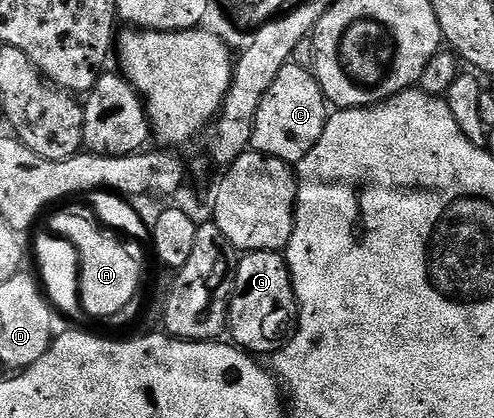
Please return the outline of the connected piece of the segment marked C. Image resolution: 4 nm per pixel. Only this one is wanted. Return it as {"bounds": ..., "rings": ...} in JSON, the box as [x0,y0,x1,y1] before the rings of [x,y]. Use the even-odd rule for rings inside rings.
{"bounds":[252,63,331,166],"rings":[[[288,63],[275,74],[275,82],[271,82],[271,90],[263,94],[263,102],[259,102],[259,110],[255,114],[253,127],[252,151],[267,154],[271,158],[279,158],[283,163],[296,166],[323,138],[325,121],[331,115],[330,105],[325,99],[316,75],[310,69],[295,63]]]}

